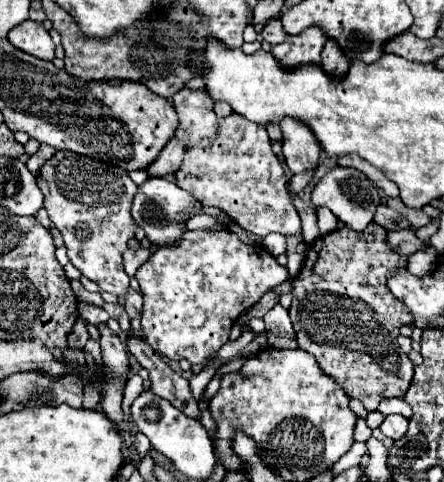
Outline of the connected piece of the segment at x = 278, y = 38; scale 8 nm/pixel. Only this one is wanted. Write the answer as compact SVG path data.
M273 18L273 20L271 20L271 22L269 22L265 28L263 28L261 36L265 38L265 42L269 42L271 46L275 46L275 44L281 44L281 42L285 40L287 32L283 30L281 20L279 20L279 18Z

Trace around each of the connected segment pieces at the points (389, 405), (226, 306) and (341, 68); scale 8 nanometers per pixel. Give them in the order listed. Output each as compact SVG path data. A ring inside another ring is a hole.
M383 398L381 404L379 404L379 412L383 416L389 416L389 414L411 416L411 406L407 402L403 402L401 398Z
M195 230L185 232L183 240L173 248L157 248L151 258L137 270L135 278L139 280L139 288L145 298L141 328L149 346L157 354L167 356L171 360L187 358L191 364L203 364L213 354L217 354L217 350L229 340L229 332L235 320L247 308L251 308L267 290L287 282L289 272L265 248L243 244L229 230Z
M327 40L321 52L321 64L325 68L325 72L329 72L331 76L343 76L349 70L349 58L345 54L341 54L341 48L337 48L337 44L333 44L333 40Z

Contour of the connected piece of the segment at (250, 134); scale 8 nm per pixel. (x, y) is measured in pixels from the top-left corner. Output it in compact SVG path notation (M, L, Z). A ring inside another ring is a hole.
M231 114L229 118L219 120L219 134L213 144L201 142L199 146L189 148L175 176L177 186L193 194L203 206L221 208L233 222L251 234L303 234L301 218L287 194L283 166L271 148L267 130L239 114Z

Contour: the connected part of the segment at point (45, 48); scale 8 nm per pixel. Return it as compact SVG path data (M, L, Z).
M25 20L23 24L15 26L9 32L7 40L15 48L19 48L19 50L23 50L23 52L27 52L27 54L31 54L35 58L55 60L55 44L53 44L49 32L39 22Z

